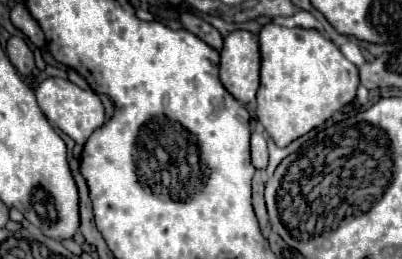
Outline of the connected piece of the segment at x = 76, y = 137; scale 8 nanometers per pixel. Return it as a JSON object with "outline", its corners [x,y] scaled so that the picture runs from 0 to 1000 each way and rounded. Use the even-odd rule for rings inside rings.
{"outline":[[[122,297],[112,313],[102,313],[87,336],[87,375],[97,398],[97,421],[112,436],[117,467],[137,490],[147,490],[157,514],[167,514],[192,560],[206,560],[221,521],[256,483],[261,436],[256,436],[256,405],[246,390],[246,375],[231,351],[206,351],[201,336],[192,336],[187,320],[167,313],[167,305],[147,305],[147,297]]]}

